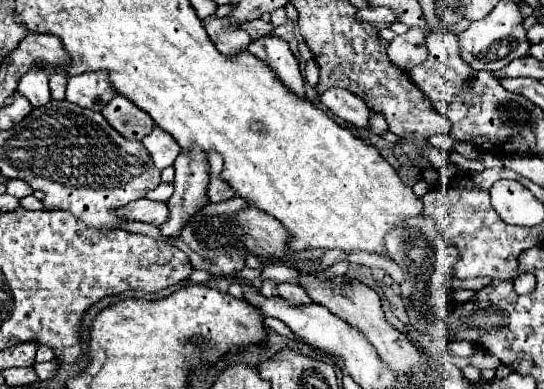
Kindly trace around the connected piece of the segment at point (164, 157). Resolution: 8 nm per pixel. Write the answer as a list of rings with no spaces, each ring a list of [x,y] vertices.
[[[154,127],[152,133],[142,139],[142,143],[144,143],[144,147],[150,151],[152,161],[154,161],[154,165],[156,165],[158,169],[164,169],[164,167],[168,167],[168,165],[174,165],[176,157],[180,155],[178,143],[176,143],[166,131],[162,131],[162,129],[158,129],[158,127]]]

